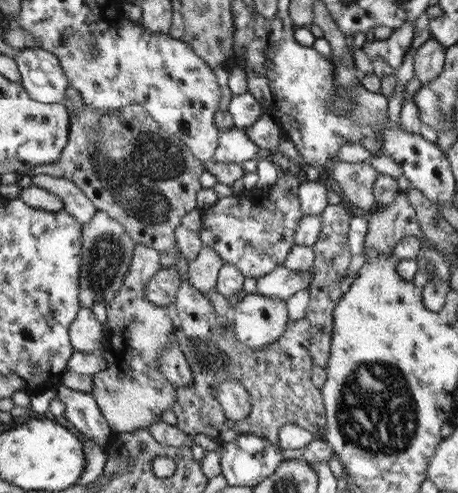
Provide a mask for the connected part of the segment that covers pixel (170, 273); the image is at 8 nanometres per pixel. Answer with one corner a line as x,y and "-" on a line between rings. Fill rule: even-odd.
161,267
147,285
147,297
156,305
172,307
180,288
181,272
177,267

